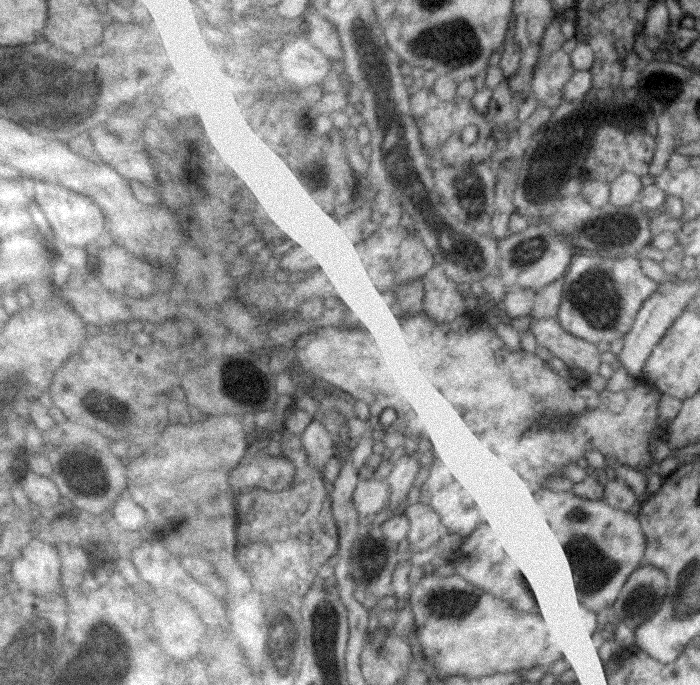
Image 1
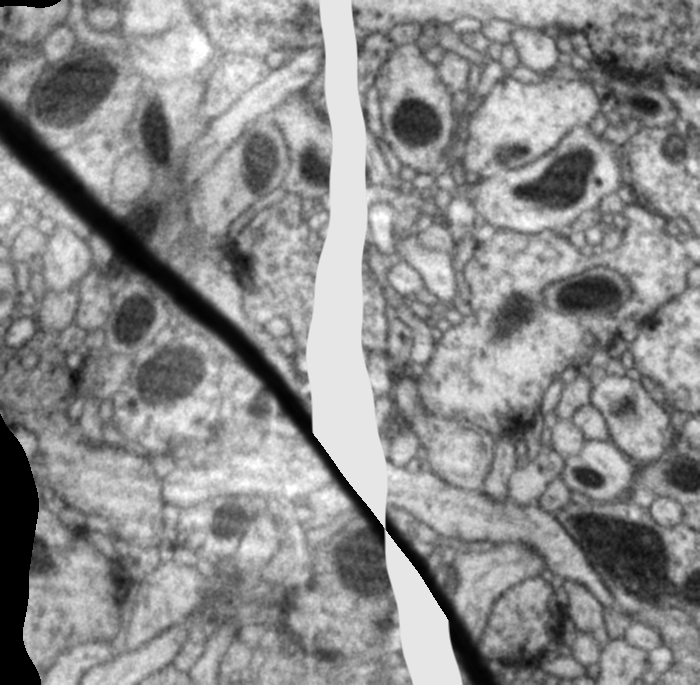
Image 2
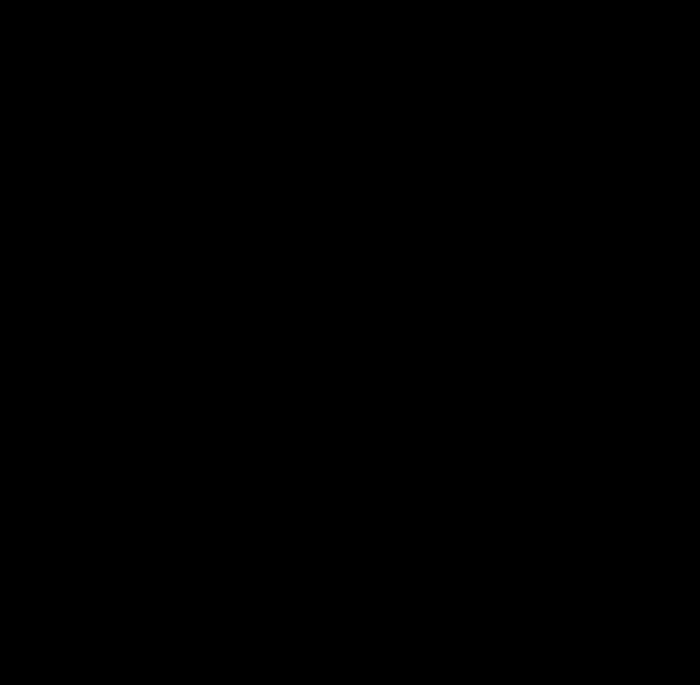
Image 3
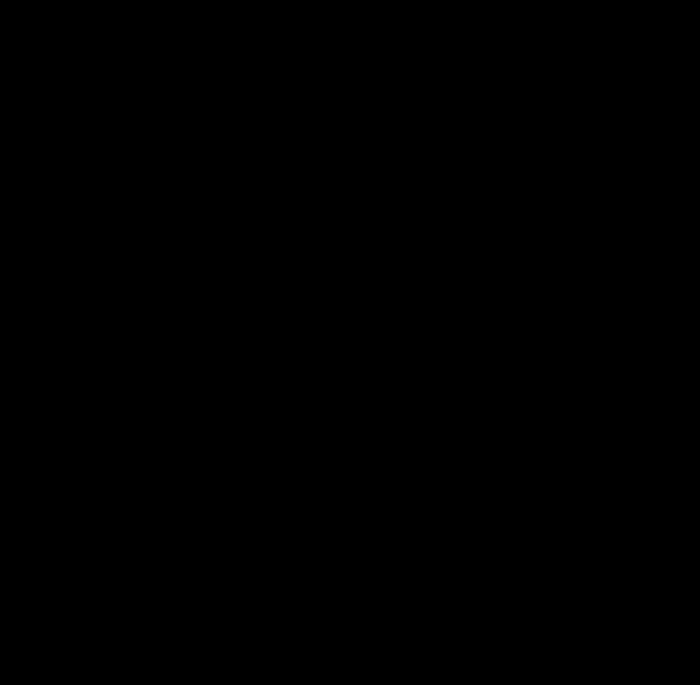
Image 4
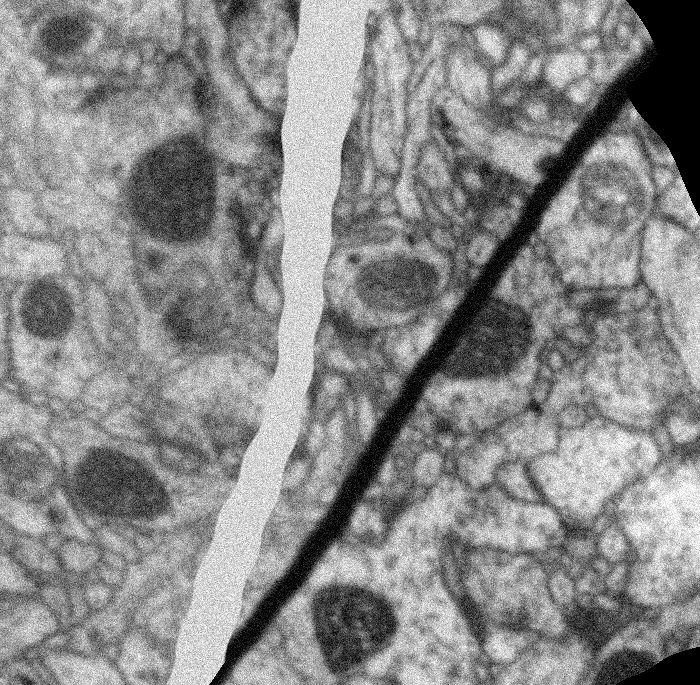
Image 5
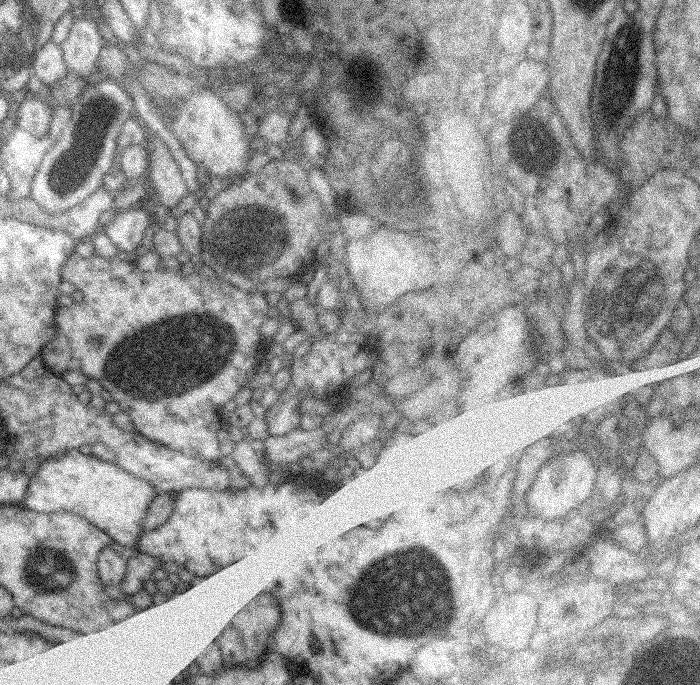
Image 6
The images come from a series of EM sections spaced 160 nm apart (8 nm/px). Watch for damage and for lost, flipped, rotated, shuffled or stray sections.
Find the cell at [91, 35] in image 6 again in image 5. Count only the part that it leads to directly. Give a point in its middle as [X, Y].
[469, 78]

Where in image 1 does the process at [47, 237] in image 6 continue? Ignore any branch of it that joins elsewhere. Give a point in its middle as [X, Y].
[680, 367]

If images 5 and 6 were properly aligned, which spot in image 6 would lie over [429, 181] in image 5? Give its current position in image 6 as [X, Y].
[171, 155]

